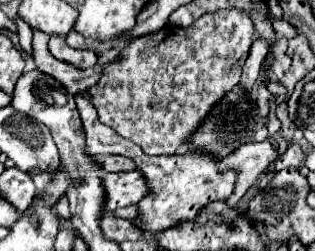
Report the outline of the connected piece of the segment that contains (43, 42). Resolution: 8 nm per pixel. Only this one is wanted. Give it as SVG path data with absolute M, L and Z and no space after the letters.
M33 30L33 58L35 58L35 64L37 64L37 70L43 72L43 74L49 74L51 78L55 78L59 84L63 84L71 94L77 94L77 92L87 92L89 86L95 86L97 78L101 76L101 70L103 66L93 66L93 68L87 68L87 70L81 70L81 68L75 68L67 62L61 62L57 58L53 58L47 50L47 40L49 40L49 34L41 34L37 30Z

